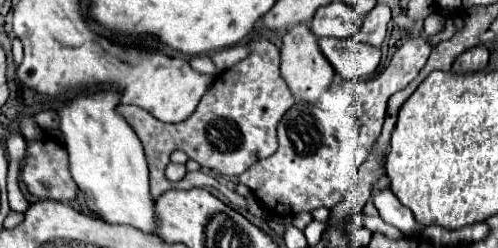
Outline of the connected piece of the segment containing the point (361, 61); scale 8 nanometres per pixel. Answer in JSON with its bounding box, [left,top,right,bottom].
[318,35,381,81]

